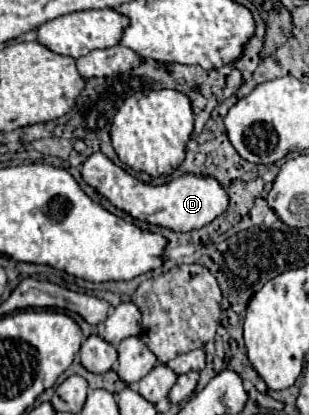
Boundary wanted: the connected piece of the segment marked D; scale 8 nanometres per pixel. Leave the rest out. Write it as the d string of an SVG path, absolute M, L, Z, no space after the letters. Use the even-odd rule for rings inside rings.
M102 152L90 154L84 160L80 174L88 186L96 188L96 192L102 194L104 198L108 198L112 202L112 206L116 206L118 210L130 214L136 220L142 220L142 222L148 222L154 226L164 226L174 232L190 232L190 230L202 228L228 208L228 194L220 186L220 182L214 178L184 174L184 176L180 176L172 182L166 182L162 186L152 186L152 184L144 184L144 182L136 180L126 170L118 168Z

